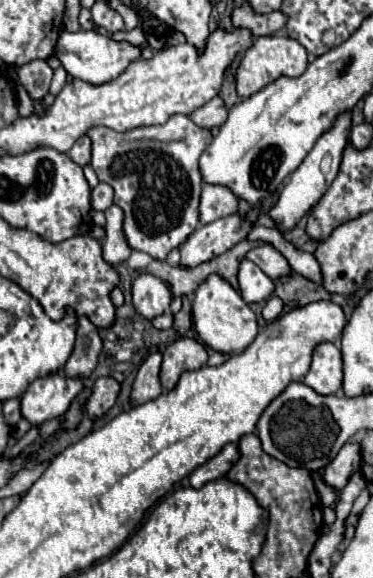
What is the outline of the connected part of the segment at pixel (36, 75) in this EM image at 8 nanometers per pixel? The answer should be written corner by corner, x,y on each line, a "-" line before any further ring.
31,61
23,67
17,69
17,75
19,75
19,85
23,85
31,97
35,99
35,111
45,111
47,107
39,103
39,99
43,95
49,93
49,83
51,83
51,77
53,77
53,69
45,63
45,61

